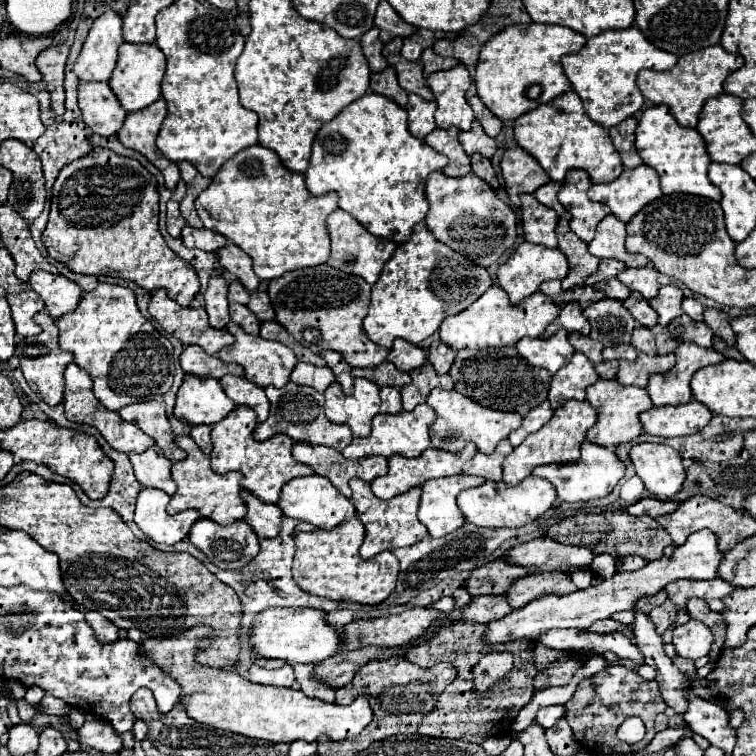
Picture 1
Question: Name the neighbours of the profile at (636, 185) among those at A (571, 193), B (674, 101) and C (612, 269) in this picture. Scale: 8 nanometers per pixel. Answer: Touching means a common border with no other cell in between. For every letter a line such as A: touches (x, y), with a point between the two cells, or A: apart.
A: touches (596, 201)
B: apart
C: apart

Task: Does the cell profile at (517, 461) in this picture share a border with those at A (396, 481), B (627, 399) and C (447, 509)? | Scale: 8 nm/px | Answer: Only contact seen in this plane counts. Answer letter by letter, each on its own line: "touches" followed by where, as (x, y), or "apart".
A: apart
B: touches (596, 419)
C: apart

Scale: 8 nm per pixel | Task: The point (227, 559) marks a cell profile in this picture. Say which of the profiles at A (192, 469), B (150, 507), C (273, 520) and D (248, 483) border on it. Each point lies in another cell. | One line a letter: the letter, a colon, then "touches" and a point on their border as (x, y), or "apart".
A: touches (220, 524)
B: touches (192, 526)
C: touches (252, 529)
D: apart

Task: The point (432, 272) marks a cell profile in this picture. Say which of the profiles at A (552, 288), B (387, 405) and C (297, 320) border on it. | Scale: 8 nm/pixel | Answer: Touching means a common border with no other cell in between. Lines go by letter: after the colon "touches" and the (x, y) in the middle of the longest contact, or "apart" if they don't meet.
A: apart
B: apart
C: touches (364, 329)

